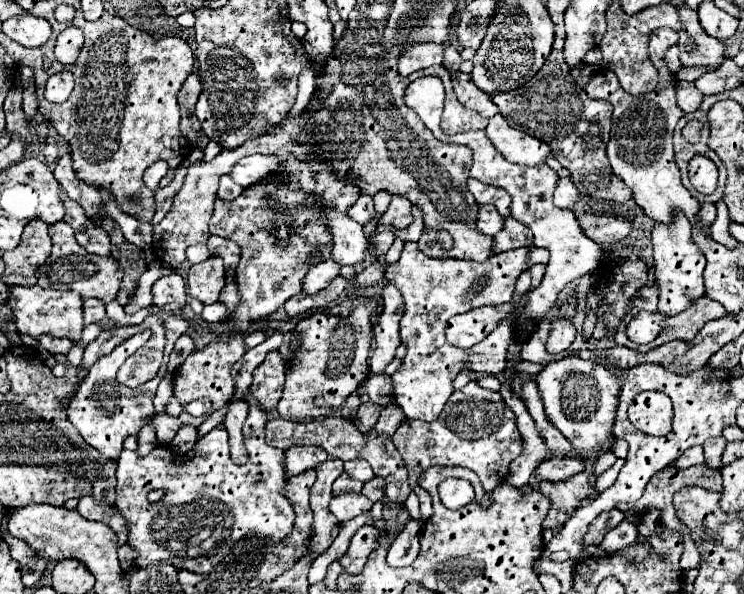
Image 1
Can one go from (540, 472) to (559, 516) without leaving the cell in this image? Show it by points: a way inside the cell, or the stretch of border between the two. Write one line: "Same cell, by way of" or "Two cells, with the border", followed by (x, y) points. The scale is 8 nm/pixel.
Two cells, with the border (540, 482), (558, 483), (573, 478), (573, 475), (578, 475), (585, 471)

